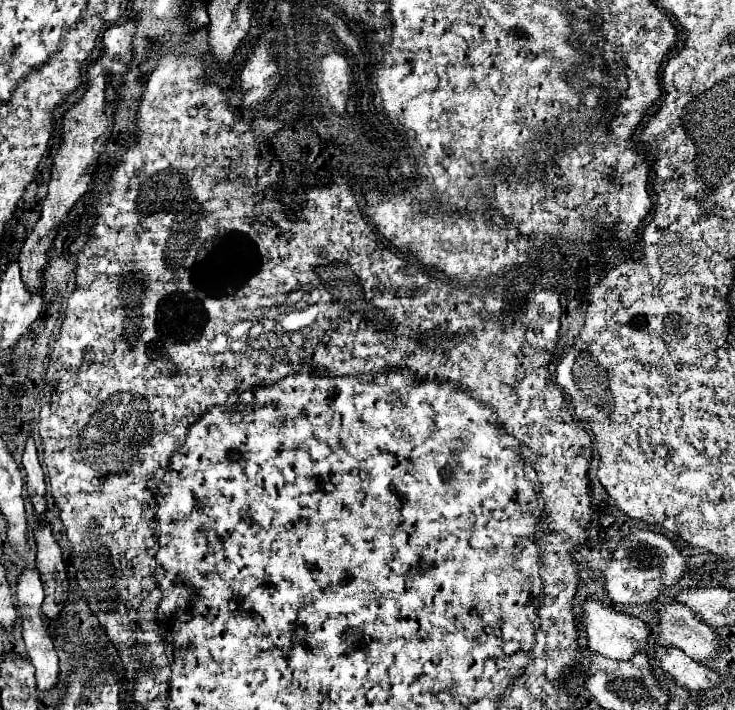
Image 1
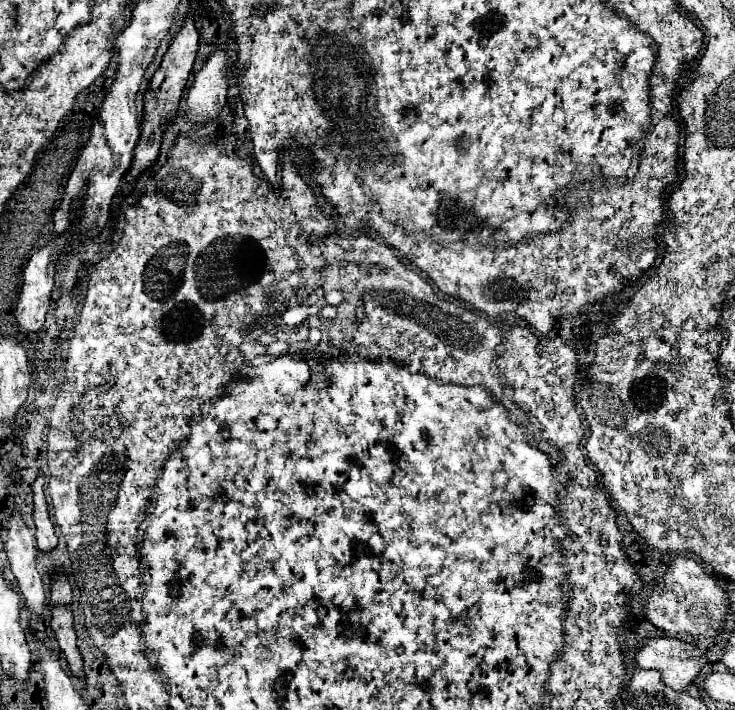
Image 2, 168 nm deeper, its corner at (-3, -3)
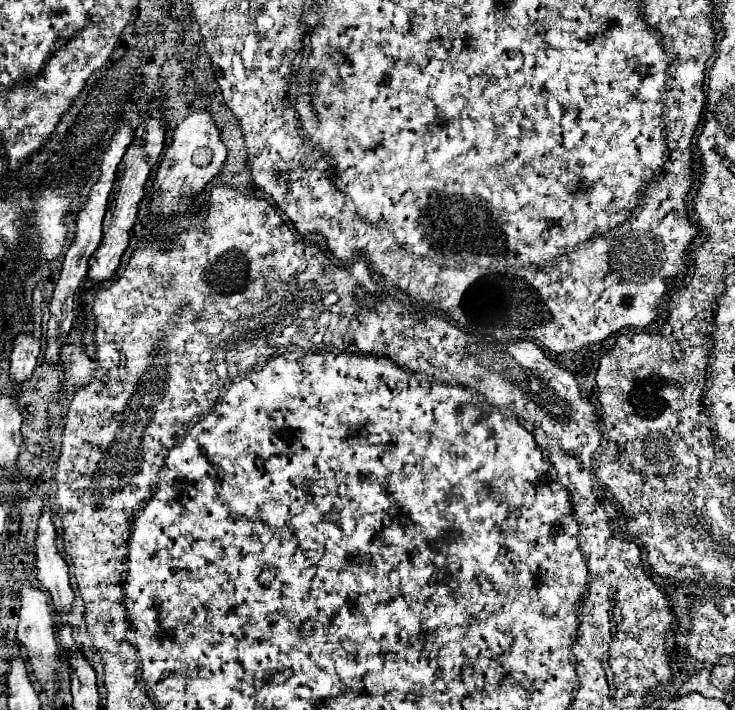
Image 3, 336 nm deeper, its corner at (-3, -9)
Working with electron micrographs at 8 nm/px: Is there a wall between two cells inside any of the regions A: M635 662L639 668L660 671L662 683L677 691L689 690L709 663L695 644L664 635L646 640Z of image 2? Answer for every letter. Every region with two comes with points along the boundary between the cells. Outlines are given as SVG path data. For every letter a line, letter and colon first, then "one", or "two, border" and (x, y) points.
A: one

